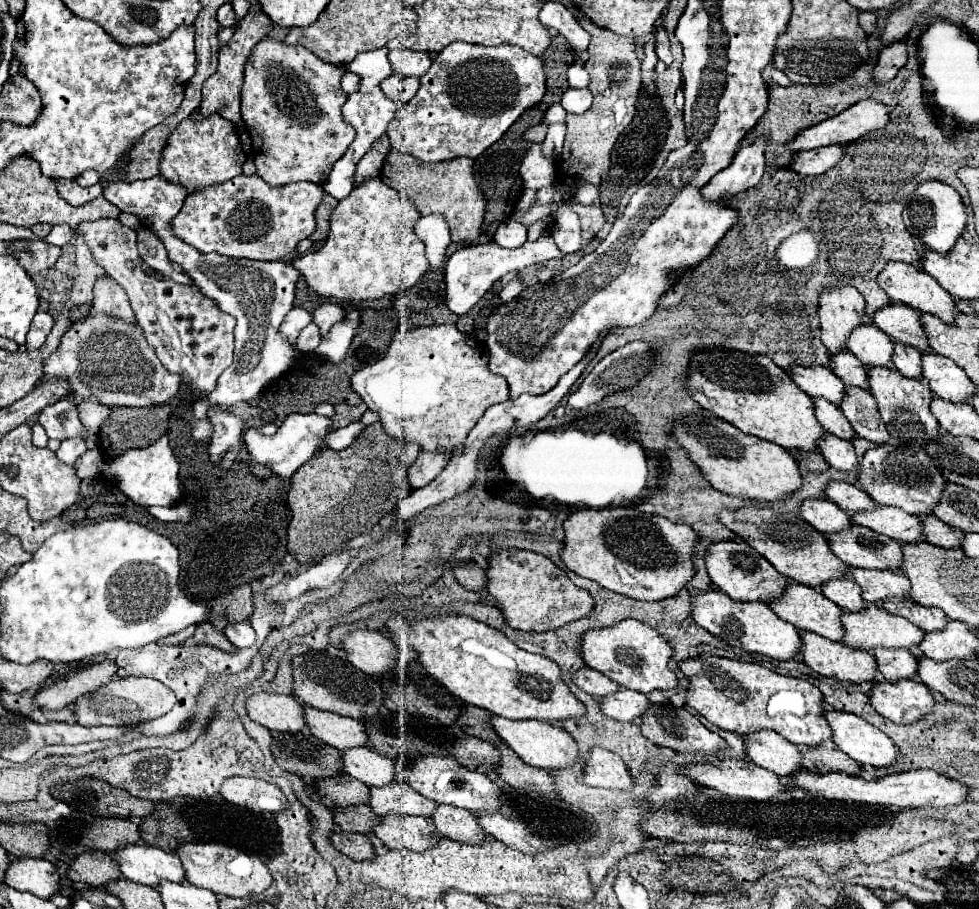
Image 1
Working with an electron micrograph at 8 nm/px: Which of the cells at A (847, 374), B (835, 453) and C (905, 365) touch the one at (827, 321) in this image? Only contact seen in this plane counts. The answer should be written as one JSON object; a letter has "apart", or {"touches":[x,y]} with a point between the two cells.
{"A":{"touches":[838,352]},"B":"apart","C":"apart"}

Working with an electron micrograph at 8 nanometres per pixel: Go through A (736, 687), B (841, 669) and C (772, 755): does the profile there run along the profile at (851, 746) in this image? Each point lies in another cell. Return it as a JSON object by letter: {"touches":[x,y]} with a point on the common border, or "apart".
{"A":{"touches":[829,725]},"B":"apart","C":"apart"}

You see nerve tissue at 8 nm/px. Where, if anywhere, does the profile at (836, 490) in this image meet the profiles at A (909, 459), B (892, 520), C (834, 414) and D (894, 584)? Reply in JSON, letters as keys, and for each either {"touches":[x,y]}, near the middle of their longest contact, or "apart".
{"A":{"touches":[868,495]},"B":{"touches":[865,511]},"C":"apart","D":"apart"}

